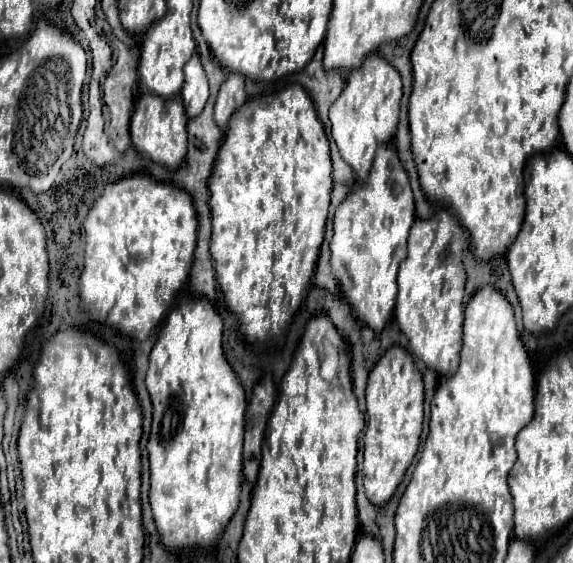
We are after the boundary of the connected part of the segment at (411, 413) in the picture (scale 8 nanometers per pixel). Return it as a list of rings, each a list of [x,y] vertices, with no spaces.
[[[392,346],[374,366],[366,386],[368,426],[364,432],[364,488],[374,506],[386,506],[400,486],[408,466],[412,464],[424,422],[424,384],[422,374],[414,366],[412,354],[400,346]]]

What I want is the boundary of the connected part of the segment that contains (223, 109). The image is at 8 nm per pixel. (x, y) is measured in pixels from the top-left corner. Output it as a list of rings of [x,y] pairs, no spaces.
[[[228,76],[228,80],[222,84],[218,100],[216,100],[216,112],[214,120],[216,124],[226,130],[230,116],[246,102],[246,90],[244,90],[244,78],[242,76]]]

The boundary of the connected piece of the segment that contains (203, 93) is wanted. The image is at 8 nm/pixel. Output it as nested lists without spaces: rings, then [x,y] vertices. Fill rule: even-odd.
[[[194,54],[190,62],[184,66],[184,74],[186,74],[186,82],[182,88],[182,102],[188,118],[196,118],[204,110],[208,100],[208,80],[202,70],[198,54]]]

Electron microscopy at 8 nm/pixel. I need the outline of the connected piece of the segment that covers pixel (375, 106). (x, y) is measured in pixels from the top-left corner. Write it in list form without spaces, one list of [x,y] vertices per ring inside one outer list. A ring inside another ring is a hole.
[[[370,54],[364,60],[364,66],[346,76],[346,86],[330,108],[330,122],[332,138],[340,150],[340,156],[354,170],[358,182],[368,180],[378,146],[388,144],[394,138],[400,120],[400,98],[402,78],[398,70],[394,70],[394,66],[378,54]]]

